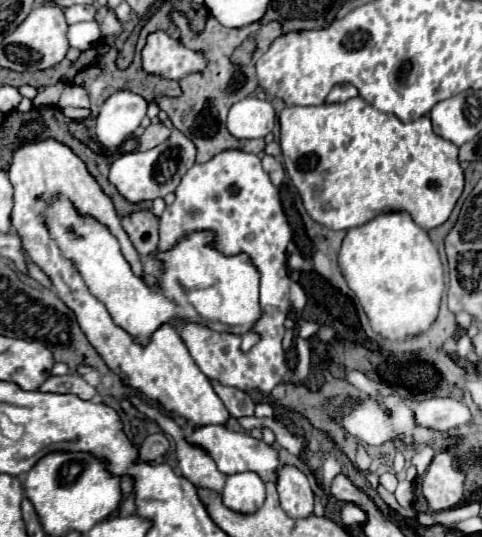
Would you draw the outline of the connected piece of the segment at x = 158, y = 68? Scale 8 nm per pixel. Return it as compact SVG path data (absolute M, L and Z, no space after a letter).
M165 32L149 34L143 48L143 70L169 80L181 80L191 72L203 70L205 64L207 62L201 52L185 48L179 40L169 38Z

